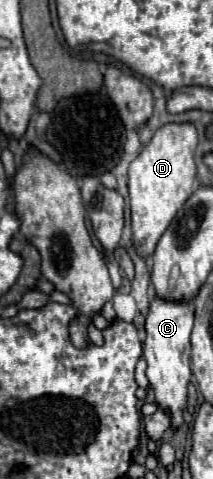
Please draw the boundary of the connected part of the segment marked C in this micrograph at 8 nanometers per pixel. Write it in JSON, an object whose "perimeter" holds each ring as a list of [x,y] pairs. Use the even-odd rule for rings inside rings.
{"perimeter":[[[157,298],[151,302],[147,316],[147,338],[143,354],[147,360],[147,378],[155,392],[157,406],[169,414],[171,428],[177,430],[183,424],[183,410],[187,406],[187,384],[191,378],[189,352],[191,352],[191,330],[193,330],[193,308],[187,302],[169,302]]]}

